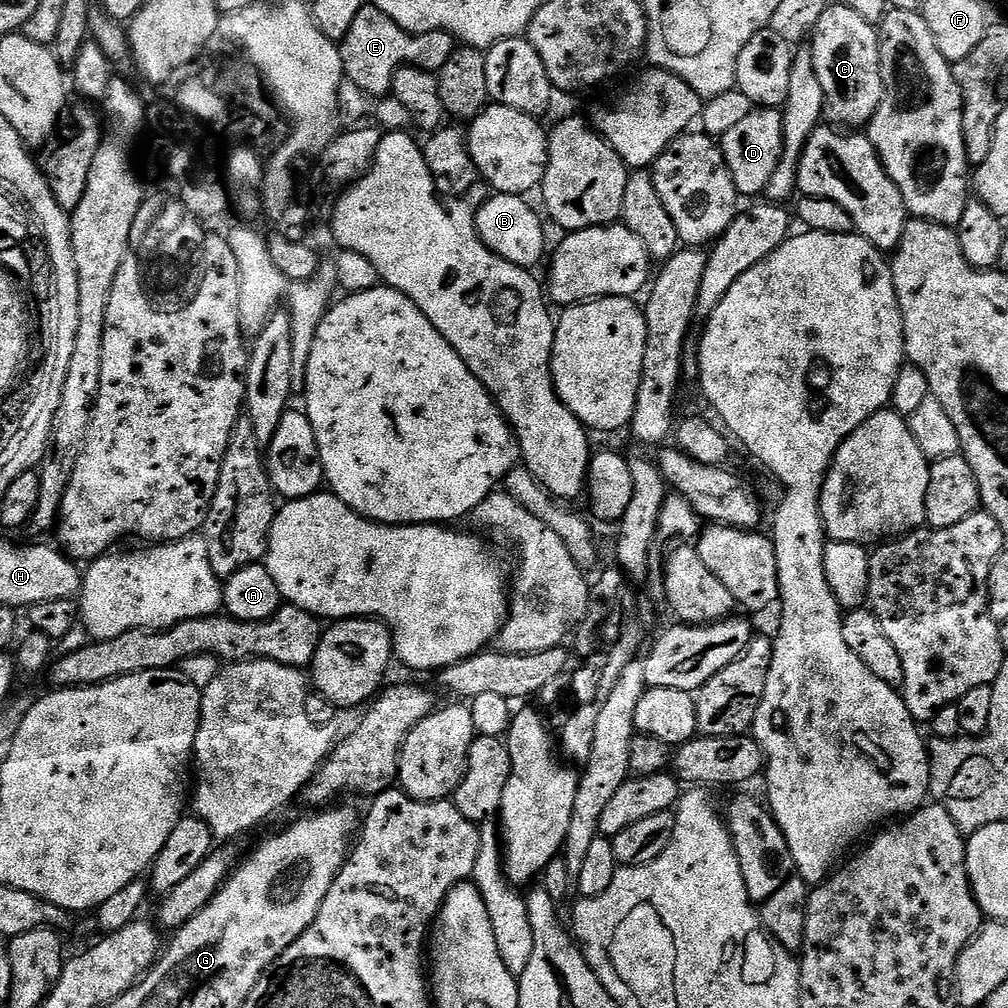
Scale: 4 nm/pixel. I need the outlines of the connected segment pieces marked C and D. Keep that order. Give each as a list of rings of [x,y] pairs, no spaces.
[[[832,2],[822,18],[818,18],[816,29],[810,37],[810,47],[814,58],[814,74],[818,74],[818,82],[822,82],[827,111],[833,112],[841,120],[841,125],[867,125],[878,110],[884,93],[877,25],[866,21],[857,10]]]
[[[753,107],[750,114],[746,114],[743,122],[738,122],[719,141],[724,151],[726,166],[732,175],[732,181],[737,193],[741,197],[756,196],[767,193],[768,183],[778,170],[778,162],[784,153],[784,113],[780,108]]]

